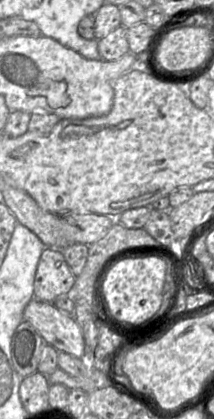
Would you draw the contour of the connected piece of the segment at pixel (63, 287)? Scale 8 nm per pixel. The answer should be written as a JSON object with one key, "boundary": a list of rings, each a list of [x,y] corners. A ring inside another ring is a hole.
{"boundary":[[[46,247],[41,254],[38,262],[37,271],[34,281],[34,298],[47,303],[54,303],[55,299],[62,294],[72,294],[72,288],[75,283],[75,276],[71,272],[63,253],[60,251],[65,248],[50,248]]]}

